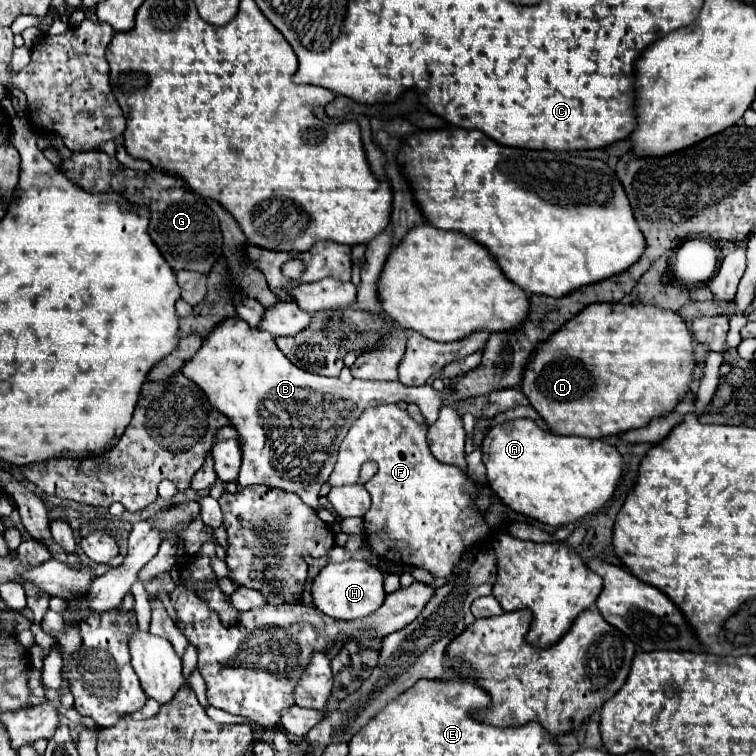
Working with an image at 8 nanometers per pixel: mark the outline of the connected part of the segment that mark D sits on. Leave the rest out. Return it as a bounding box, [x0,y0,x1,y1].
[521,303,693,439]

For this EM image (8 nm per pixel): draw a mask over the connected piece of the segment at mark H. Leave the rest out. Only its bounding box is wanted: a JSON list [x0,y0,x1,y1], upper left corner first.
[311,561,385,619]

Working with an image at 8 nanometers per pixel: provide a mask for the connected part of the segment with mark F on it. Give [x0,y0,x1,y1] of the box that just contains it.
[329,405,531,577]

